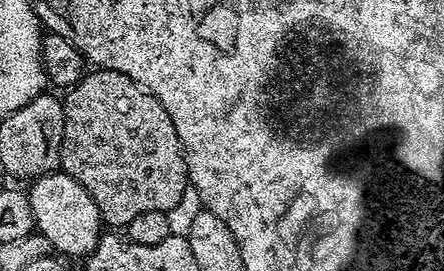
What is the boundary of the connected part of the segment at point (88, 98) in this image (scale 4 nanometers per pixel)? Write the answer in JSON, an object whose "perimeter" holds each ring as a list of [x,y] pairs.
{"perimeter":[[[98,68],[96,71],[86,72],[85,76],[64,94],[63,104],[65,106],[65,148],[61,150],[61,163],[64,172],[77,180],[89,192],[91,197],[95,199],[95,203],[101,211],[101,217],[106,226],[127,226],[131,223],[131,219],[136,219],[138,215],[143,215],[143,211],[163,211],[164,213],[169,213],[184,199],[185,189],[188,190],[190,188],[189,164],[185,161],[185,147],[175,131],[175,123],[171,123],[171,115],[163,107],[163,103],[159,103],[156,95],[119,71]]]}

